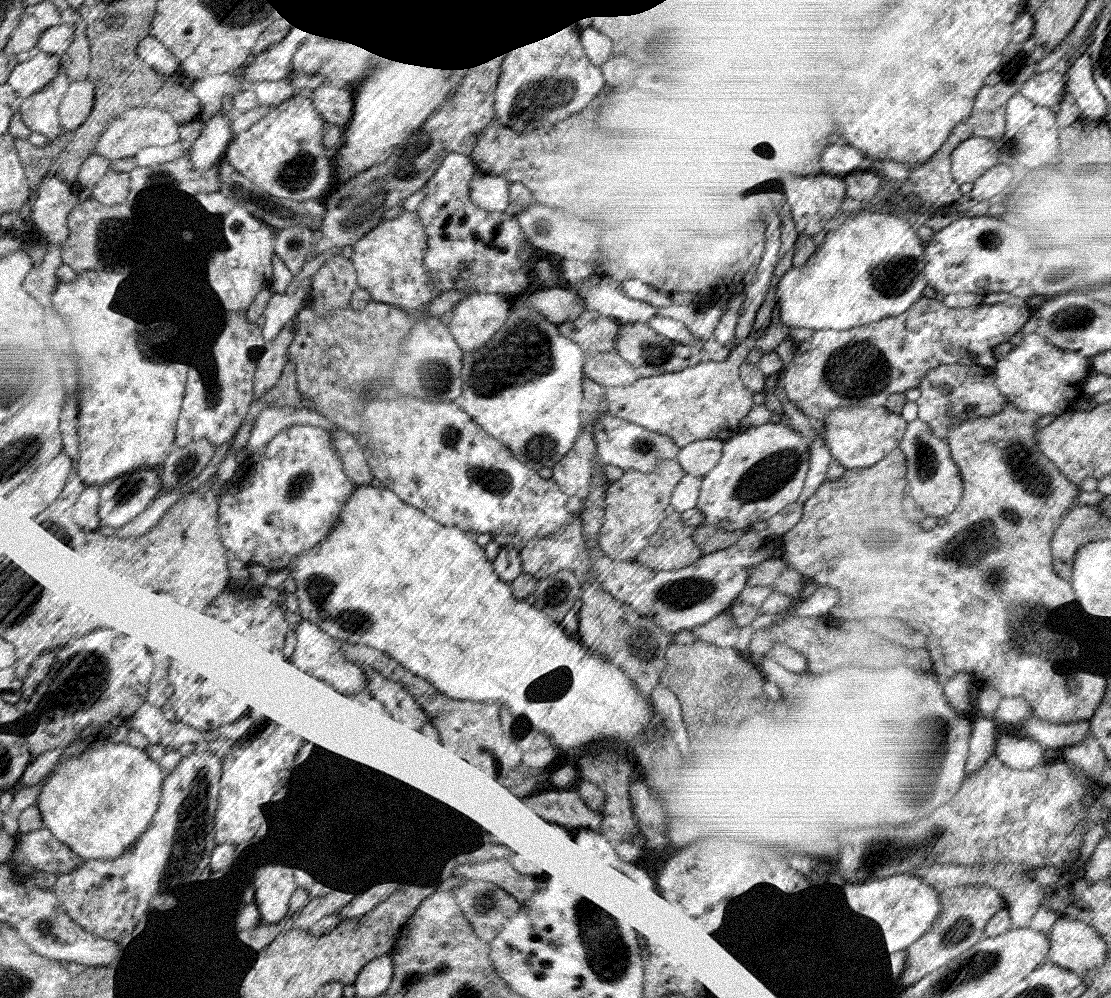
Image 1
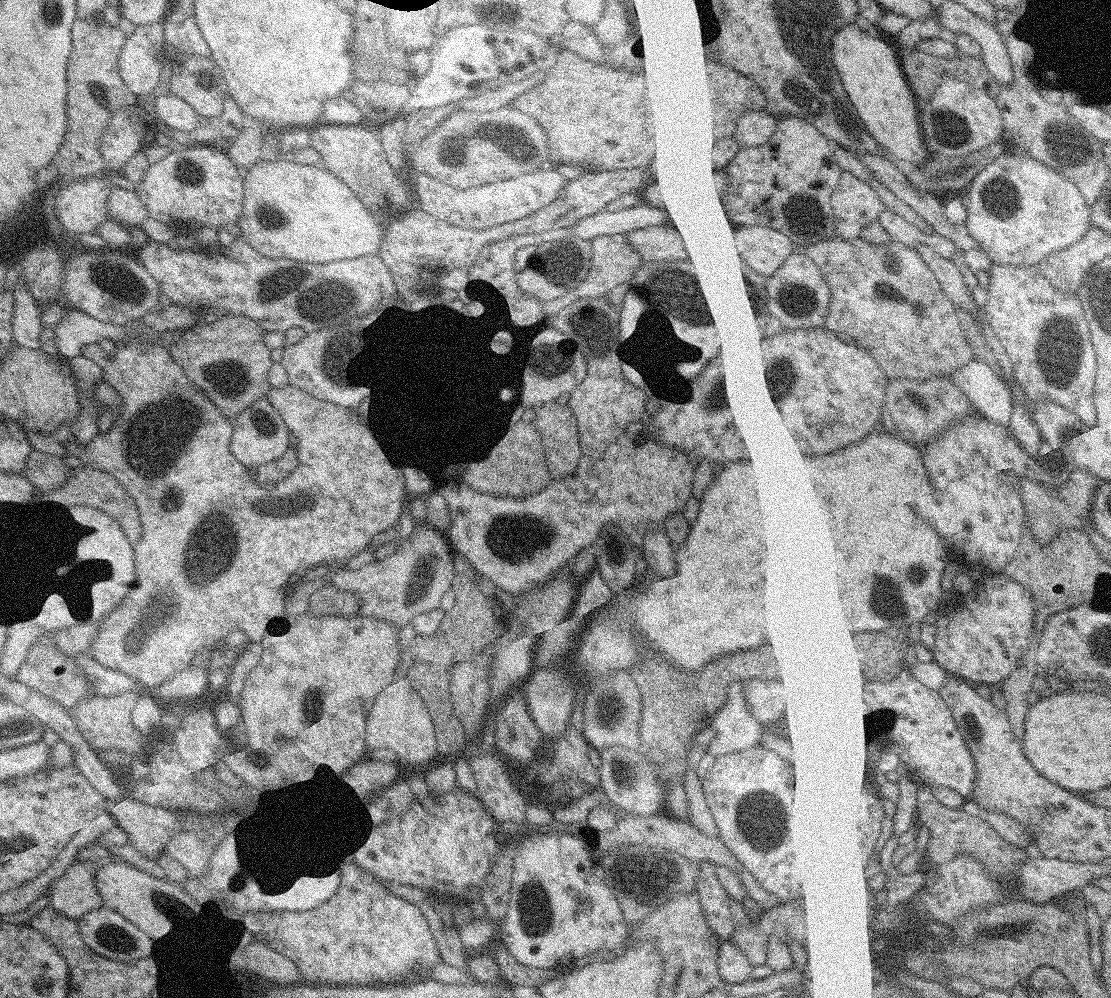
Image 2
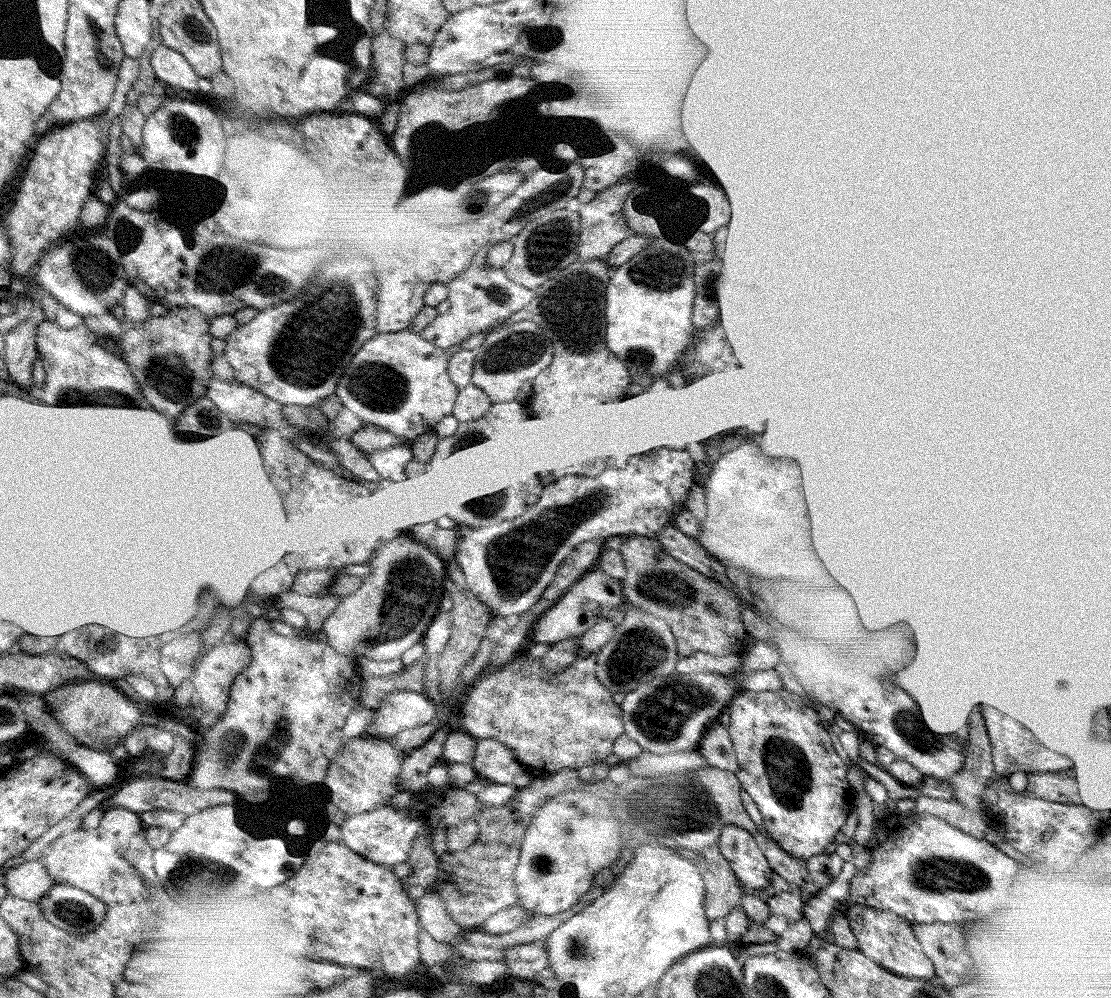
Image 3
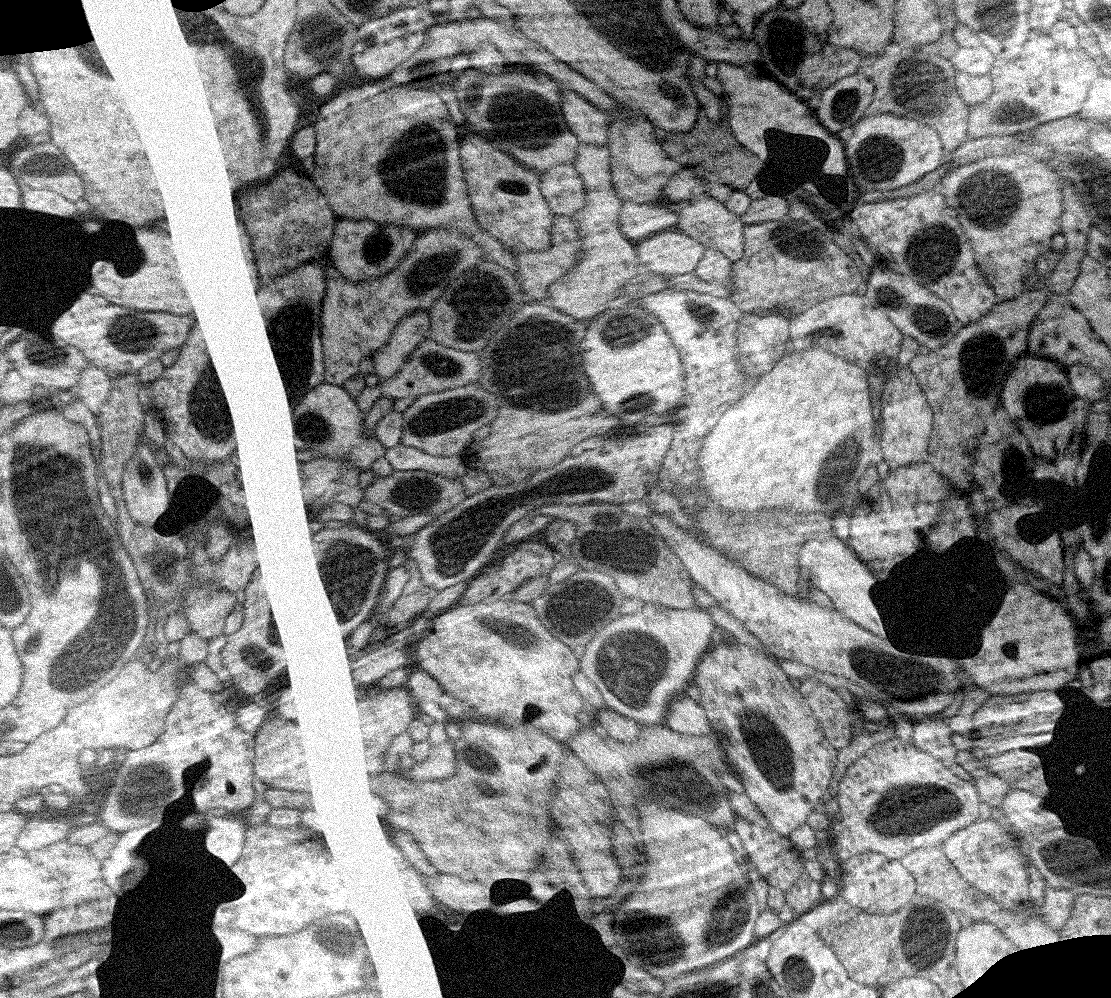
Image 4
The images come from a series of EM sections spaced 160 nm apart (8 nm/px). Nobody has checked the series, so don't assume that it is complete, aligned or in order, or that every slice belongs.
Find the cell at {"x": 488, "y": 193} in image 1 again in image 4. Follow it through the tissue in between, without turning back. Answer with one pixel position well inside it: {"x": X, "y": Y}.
{"x": 585, "y": 121}

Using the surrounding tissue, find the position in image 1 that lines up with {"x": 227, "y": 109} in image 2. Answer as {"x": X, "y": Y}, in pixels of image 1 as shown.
{"x": 944, "y": 177}

